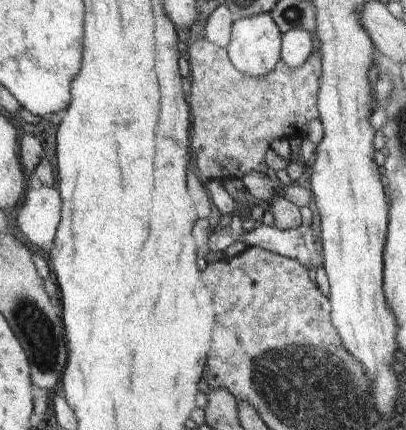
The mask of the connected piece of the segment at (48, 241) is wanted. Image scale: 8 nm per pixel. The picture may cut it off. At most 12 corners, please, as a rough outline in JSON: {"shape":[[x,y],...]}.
{"shape":[[53,187],[27,188],[17,224],[29,242],[51,250],[62,198]]}

